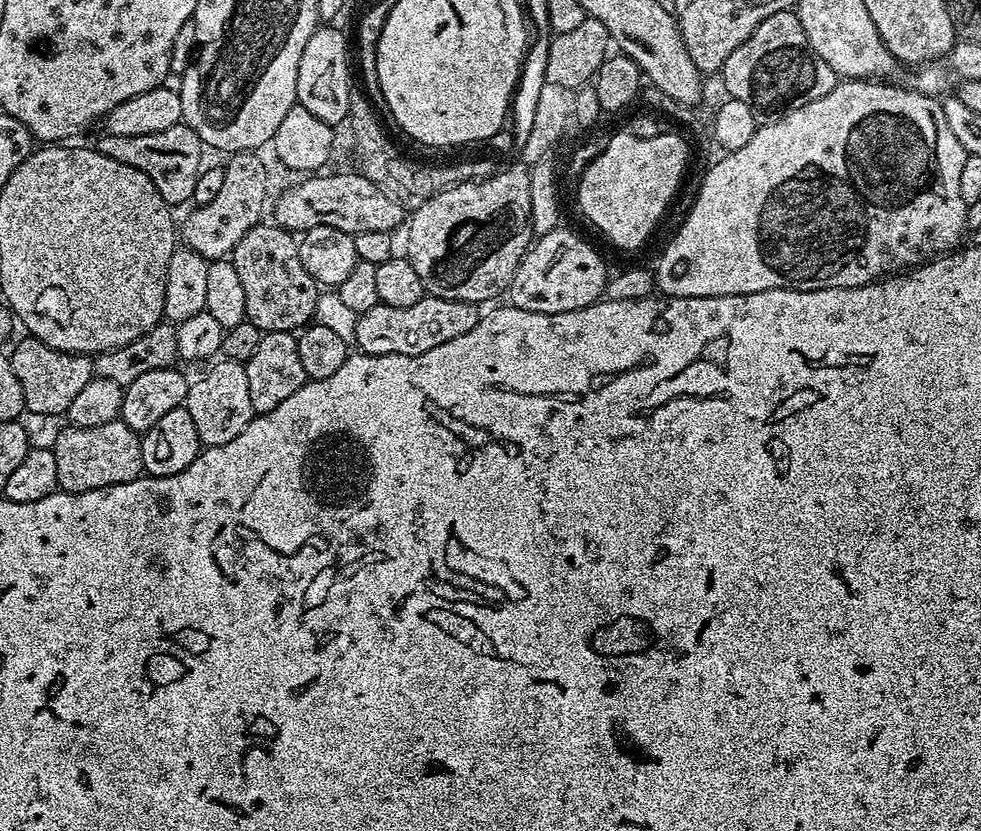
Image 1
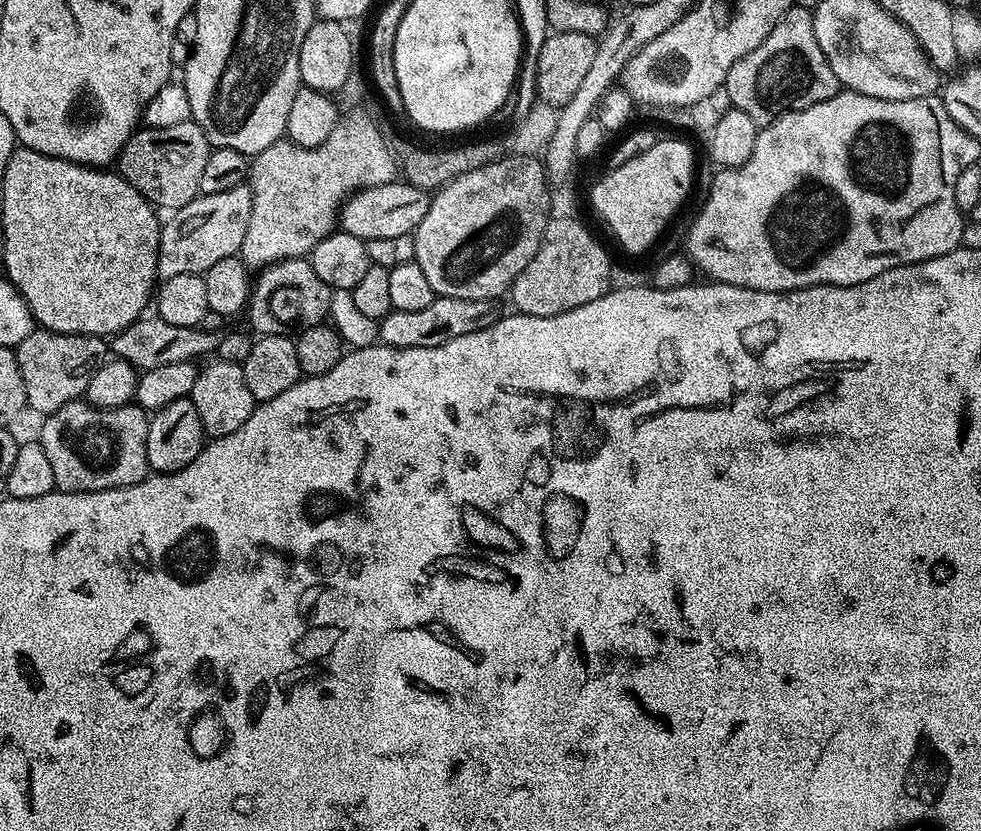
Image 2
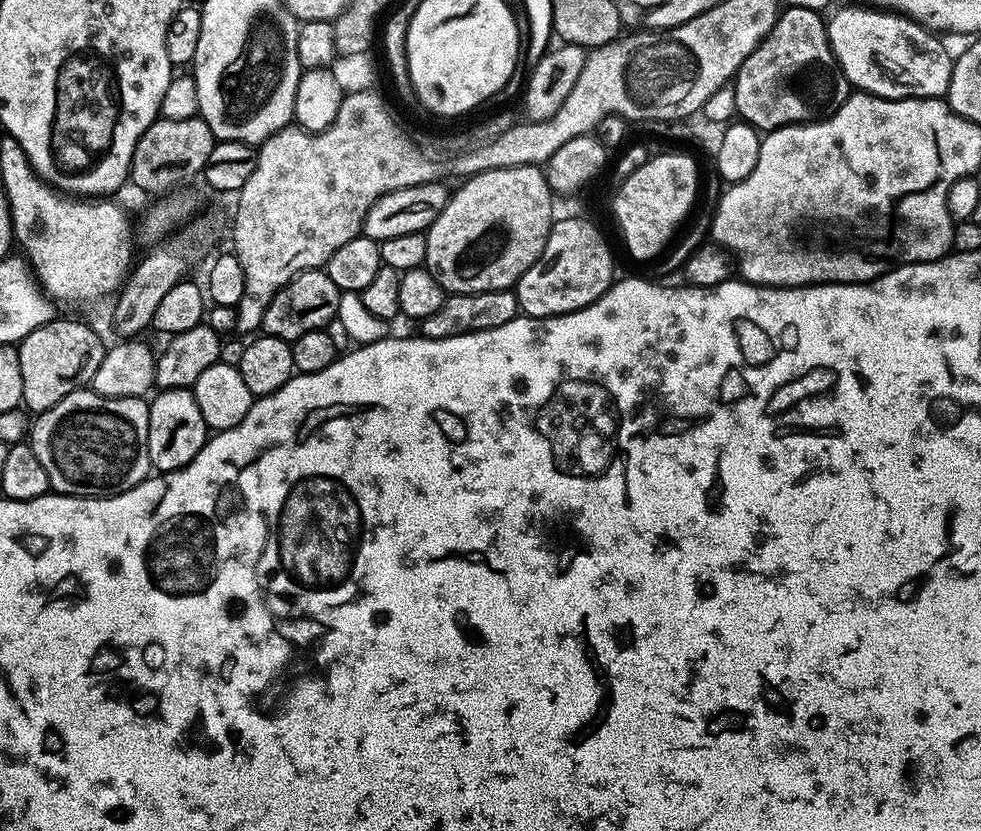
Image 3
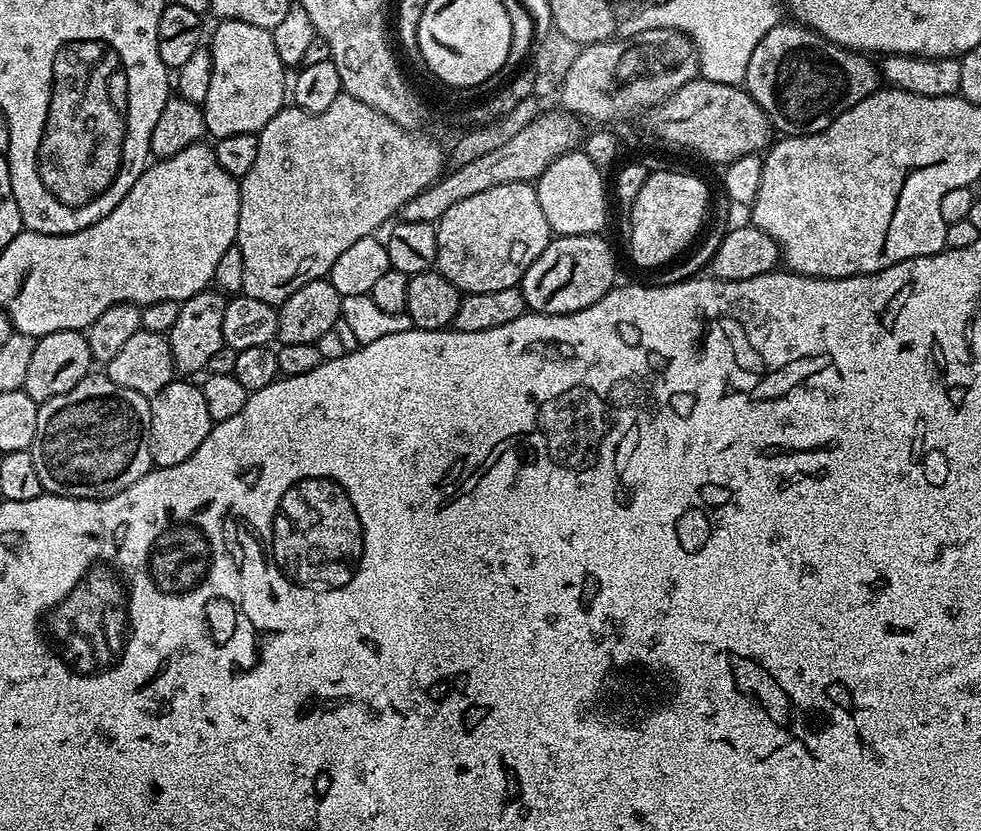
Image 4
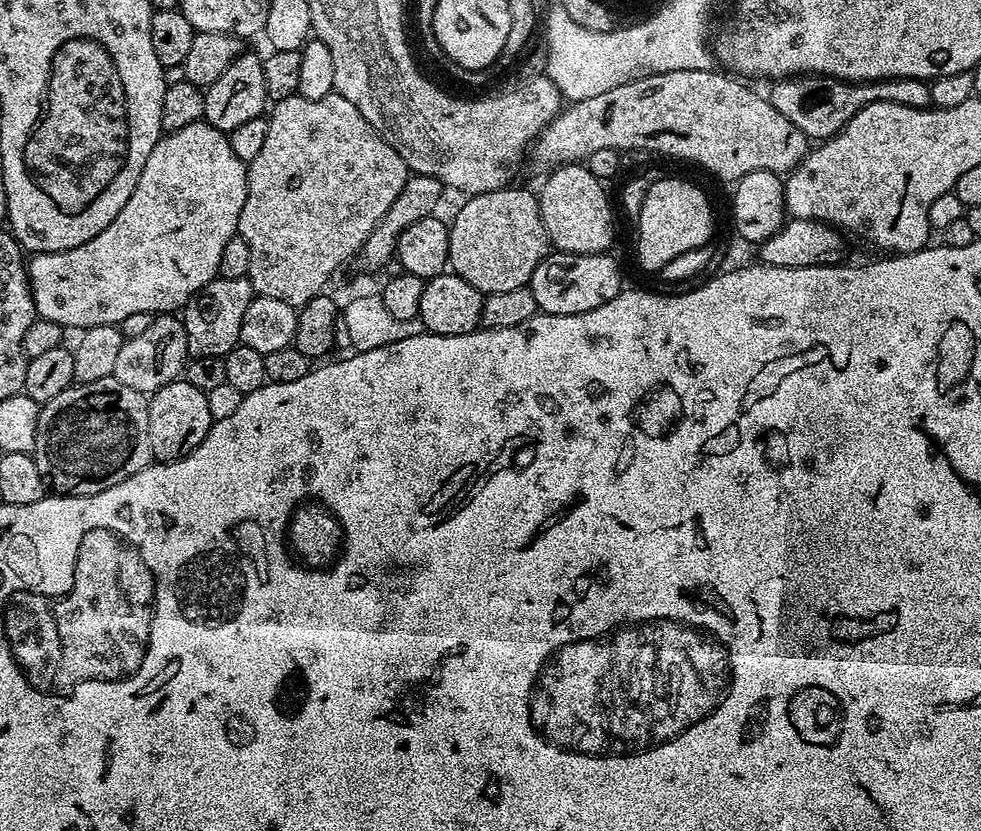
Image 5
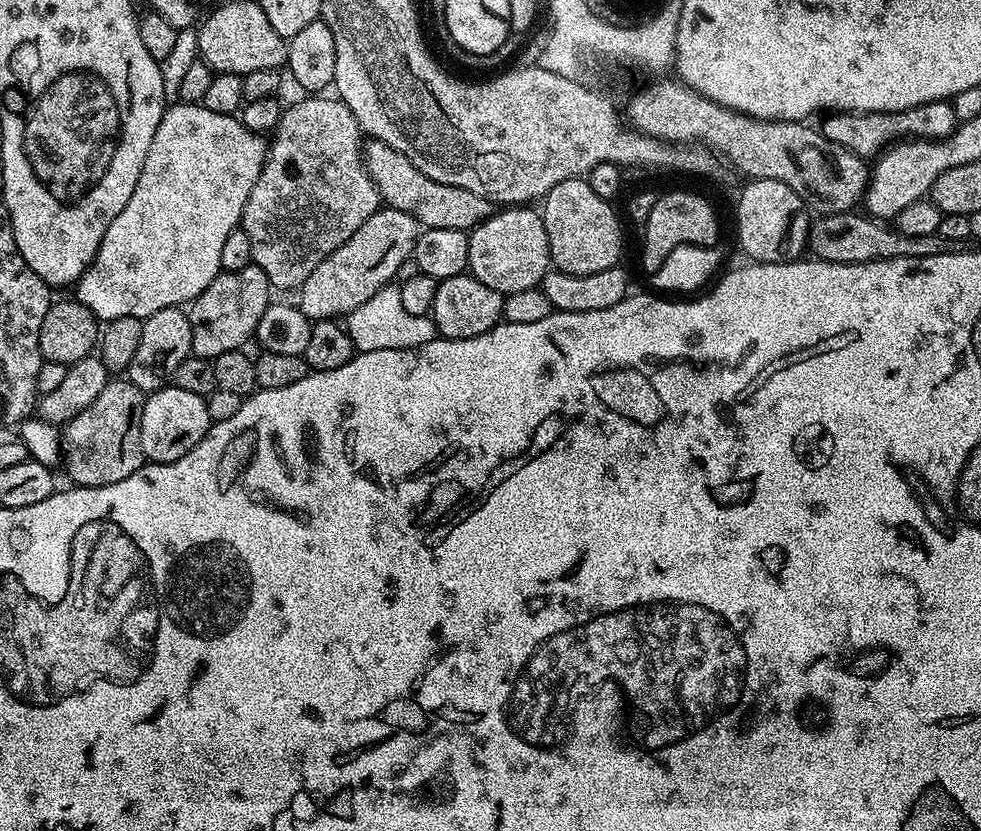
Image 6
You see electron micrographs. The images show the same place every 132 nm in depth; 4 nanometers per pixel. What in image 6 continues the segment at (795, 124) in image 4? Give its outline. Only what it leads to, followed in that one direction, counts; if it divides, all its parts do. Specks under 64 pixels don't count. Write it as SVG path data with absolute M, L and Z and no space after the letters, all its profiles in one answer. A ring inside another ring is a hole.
M935 100L914 106L910 110L898 110L897 112L833 111L821 120L824 121L818 124L818 130L825 138L850 150L855 156L865 158L875 157L893 138L945 140L956 129L958 123L951 100ZM891 136L896 137L891 138Z

